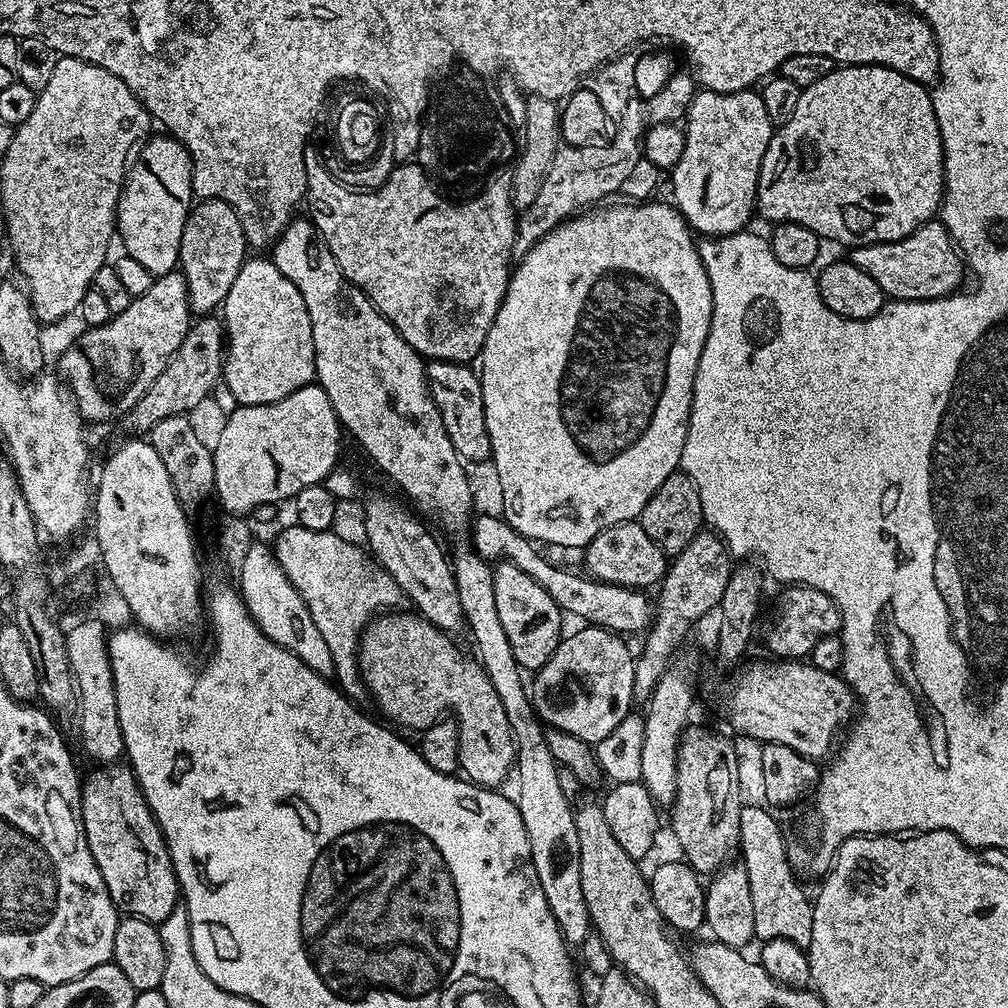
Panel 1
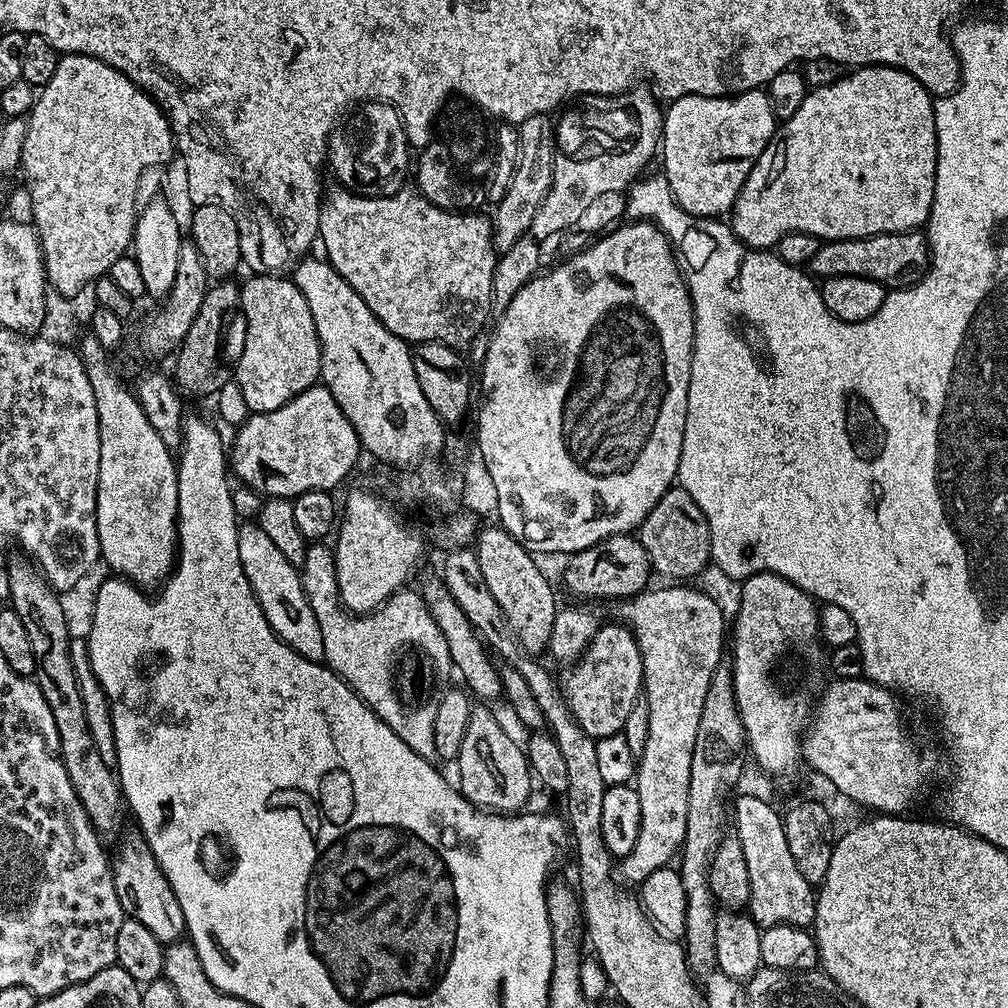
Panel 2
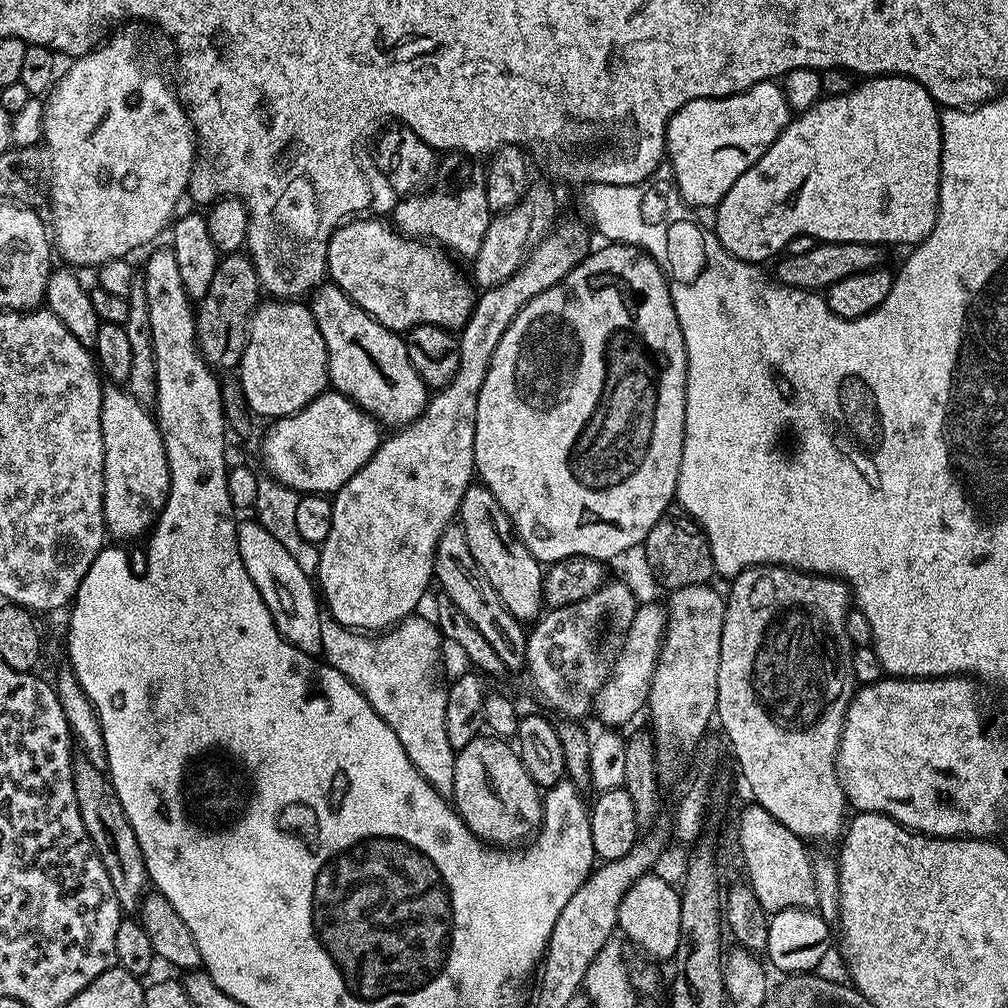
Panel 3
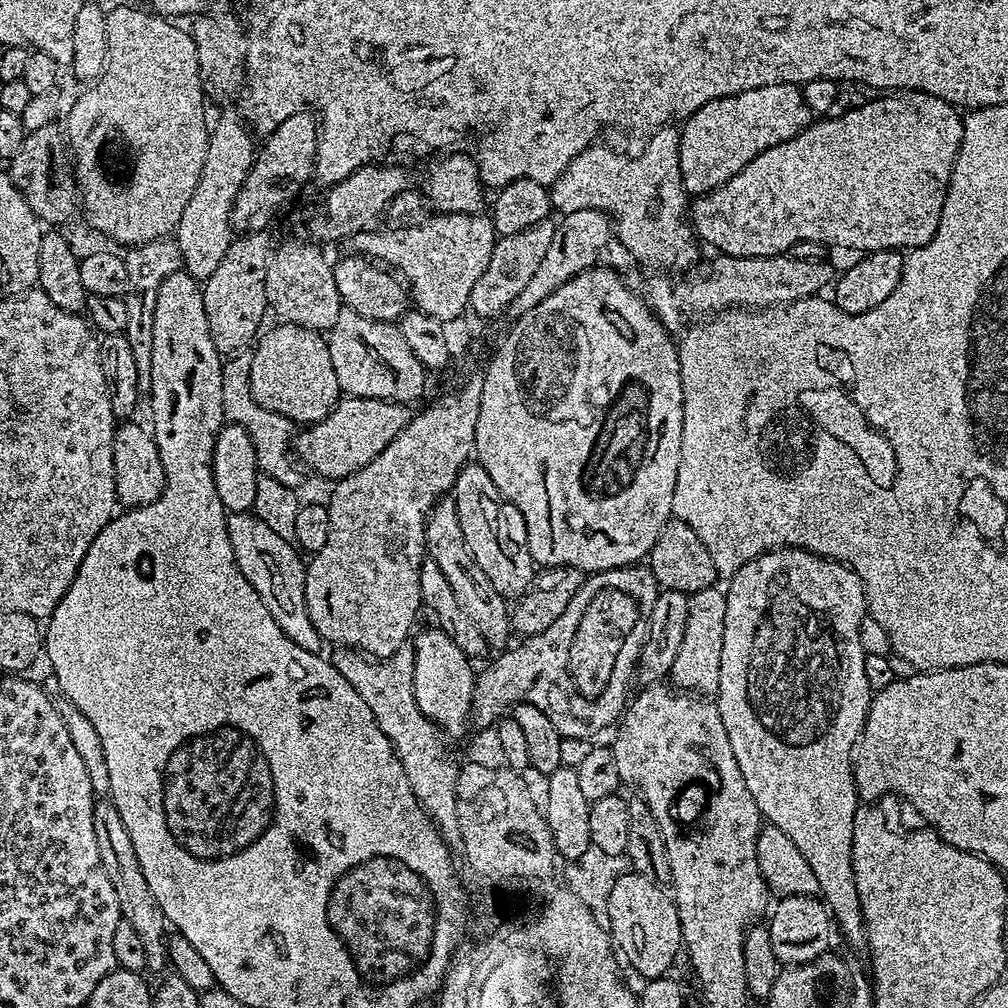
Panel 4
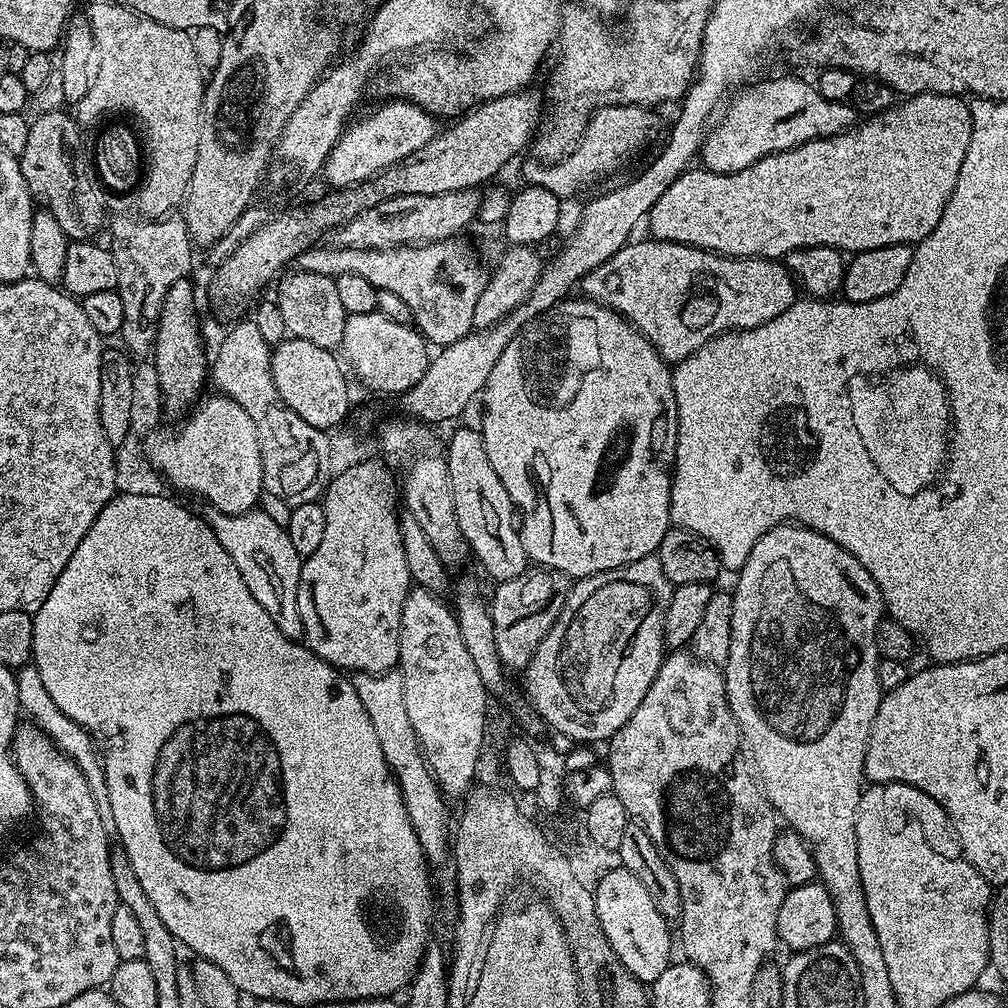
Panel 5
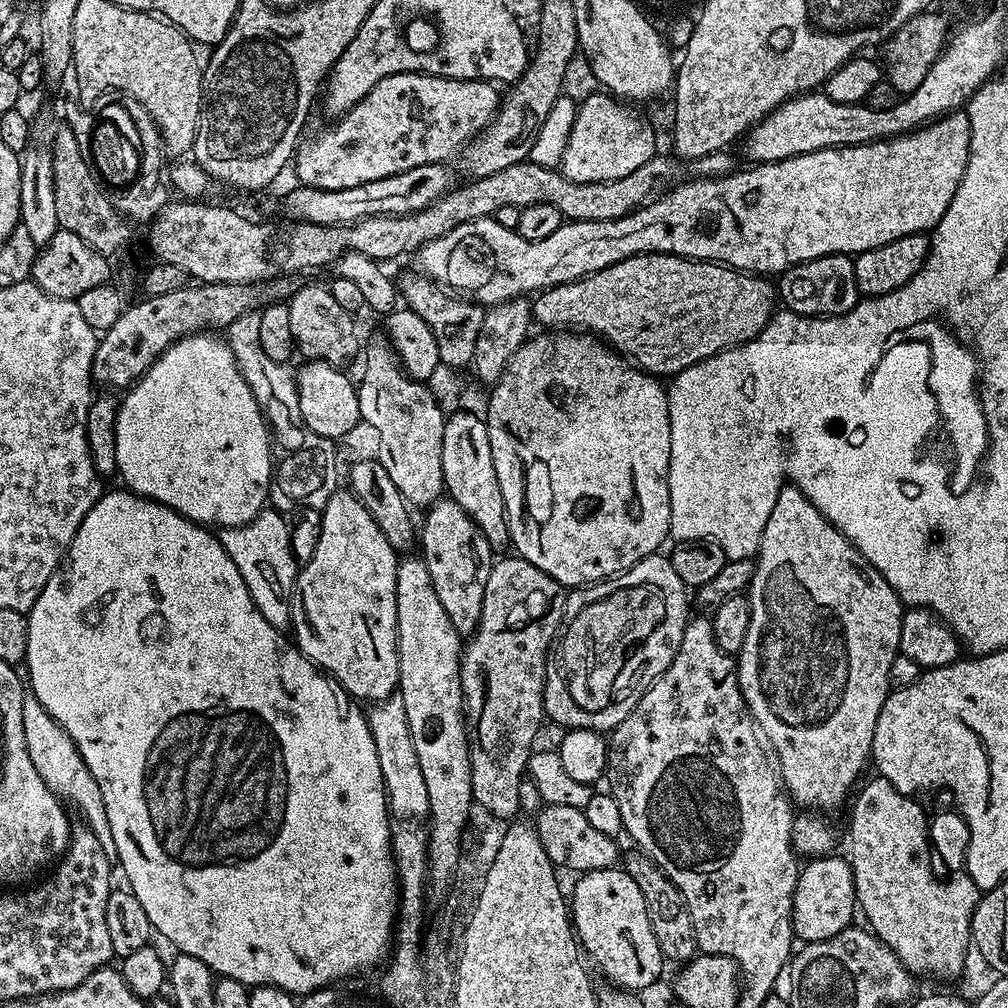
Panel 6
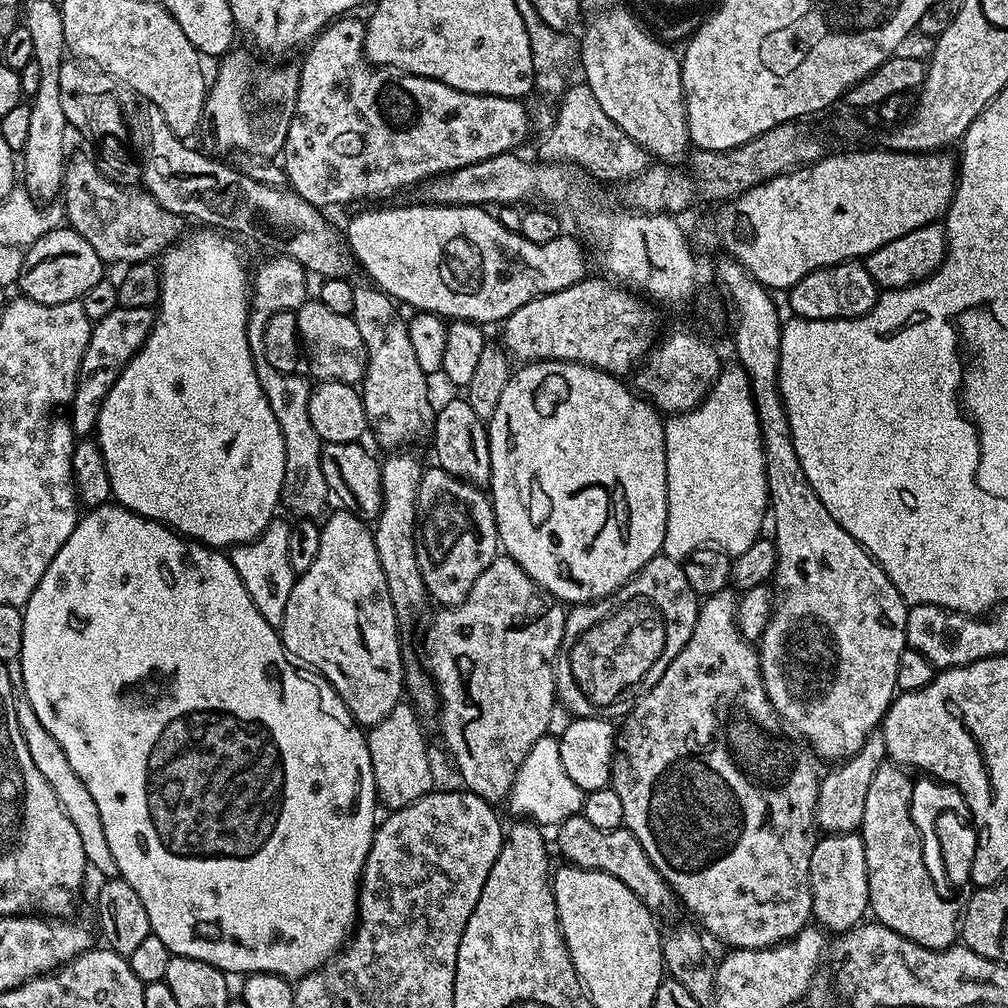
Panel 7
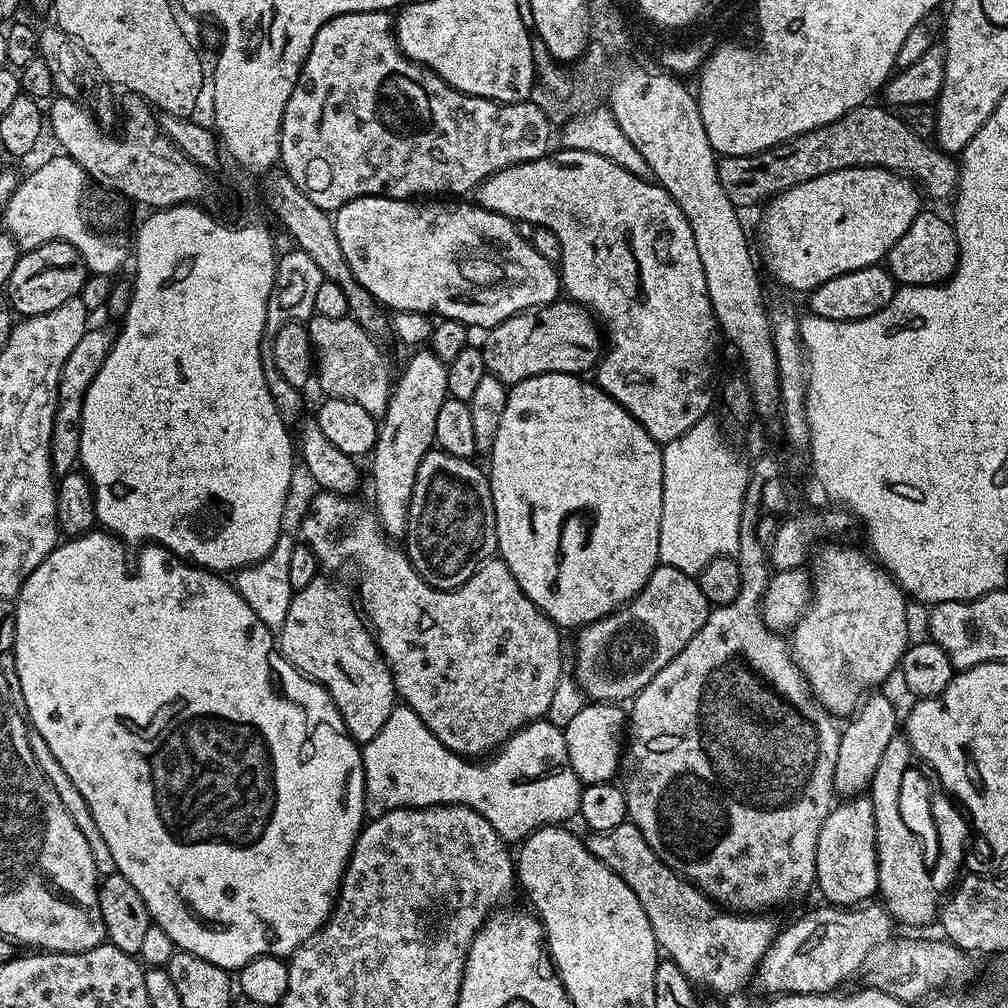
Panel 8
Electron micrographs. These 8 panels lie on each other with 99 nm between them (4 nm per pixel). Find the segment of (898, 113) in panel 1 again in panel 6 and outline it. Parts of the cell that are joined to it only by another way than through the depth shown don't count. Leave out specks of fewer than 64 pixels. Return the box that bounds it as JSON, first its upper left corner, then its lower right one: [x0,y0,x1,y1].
[418,110,970,306]

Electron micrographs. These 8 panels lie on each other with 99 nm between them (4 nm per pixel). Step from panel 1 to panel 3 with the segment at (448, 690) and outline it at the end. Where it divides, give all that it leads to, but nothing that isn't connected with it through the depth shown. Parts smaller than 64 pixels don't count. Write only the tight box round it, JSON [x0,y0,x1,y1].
[452,734,544,846]

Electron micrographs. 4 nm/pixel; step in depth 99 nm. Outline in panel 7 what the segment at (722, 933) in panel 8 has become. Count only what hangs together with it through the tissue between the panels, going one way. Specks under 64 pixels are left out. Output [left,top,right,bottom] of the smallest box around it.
[556,814,678,918]

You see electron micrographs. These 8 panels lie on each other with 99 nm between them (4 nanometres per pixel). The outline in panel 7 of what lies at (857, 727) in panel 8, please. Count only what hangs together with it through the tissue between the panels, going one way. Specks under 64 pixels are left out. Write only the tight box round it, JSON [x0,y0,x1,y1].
[816,734,888,833]

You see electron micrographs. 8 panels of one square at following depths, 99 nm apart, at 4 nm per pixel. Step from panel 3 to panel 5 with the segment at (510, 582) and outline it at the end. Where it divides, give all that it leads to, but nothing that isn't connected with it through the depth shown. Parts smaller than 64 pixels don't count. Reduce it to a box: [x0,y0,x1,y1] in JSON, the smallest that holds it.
[446,428,529,581]

